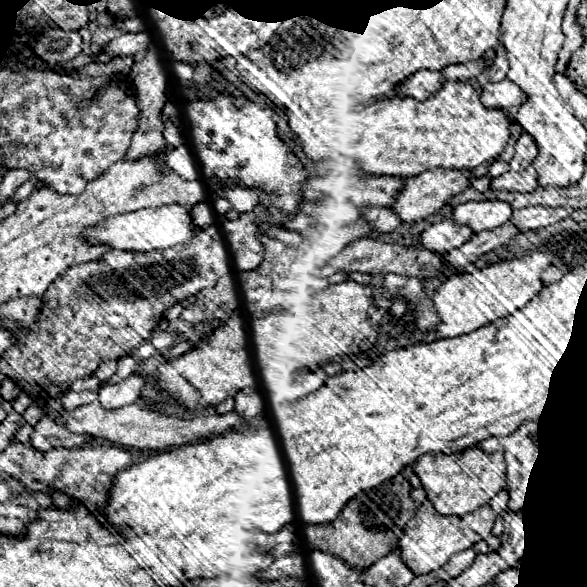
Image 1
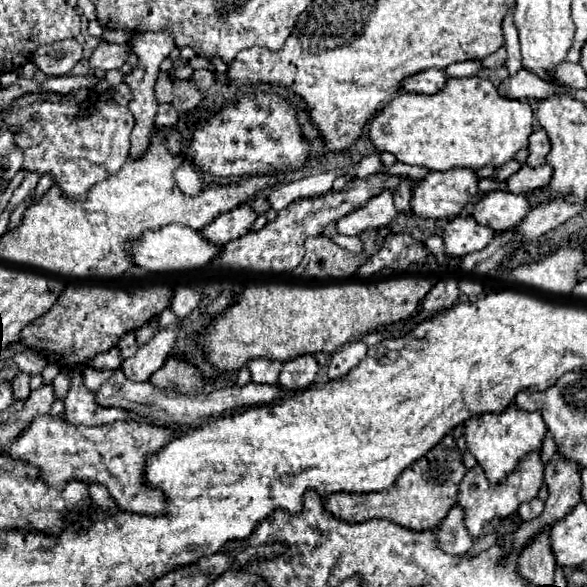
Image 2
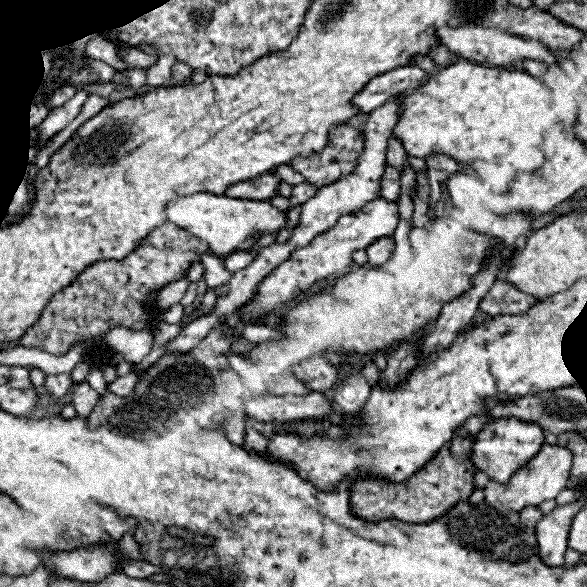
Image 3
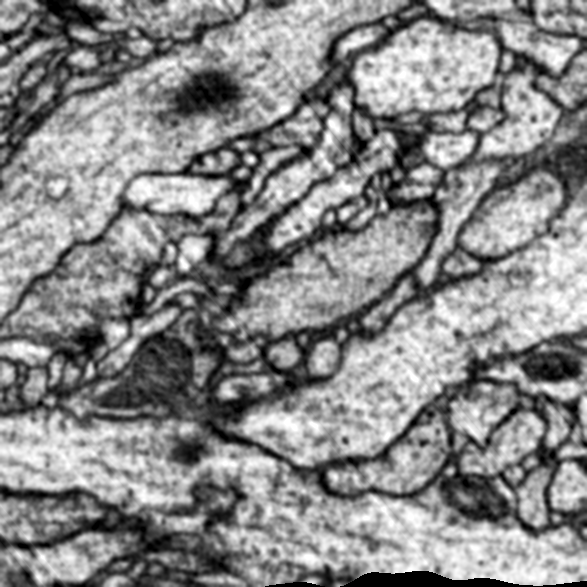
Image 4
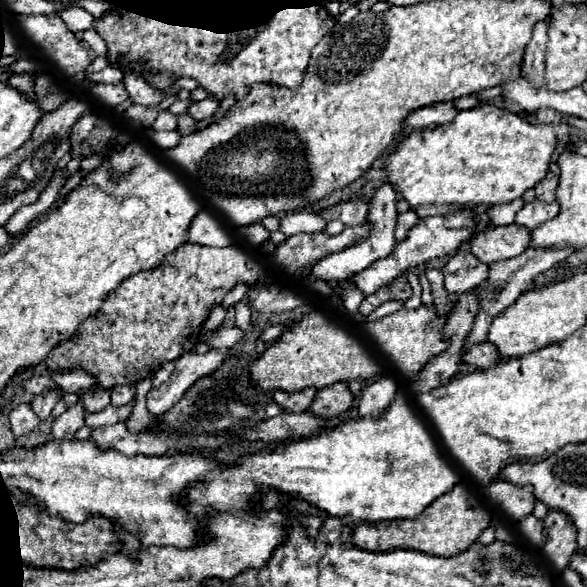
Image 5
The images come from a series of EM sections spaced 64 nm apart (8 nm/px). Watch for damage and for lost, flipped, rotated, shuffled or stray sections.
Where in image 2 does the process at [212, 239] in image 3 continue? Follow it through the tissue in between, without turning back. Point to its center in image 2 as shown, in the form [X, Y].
[175, 249]

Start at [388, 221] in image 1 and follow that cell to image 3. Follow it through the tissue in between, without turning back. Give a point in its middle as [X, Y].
[395, 156]

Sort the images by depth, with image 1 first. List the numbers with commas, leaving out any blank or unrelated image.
1, 2, 5, 4, 3

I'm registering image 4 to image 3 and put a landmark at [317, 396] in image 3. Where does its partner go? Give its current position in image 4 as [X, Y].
[291, 371]

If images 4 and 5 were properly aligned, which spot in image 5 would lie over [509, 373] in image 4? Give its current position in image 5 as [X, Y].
[527, 472]

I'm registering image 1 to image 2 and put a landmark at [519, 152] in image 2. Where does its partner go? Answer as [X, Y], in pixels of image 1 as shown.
[500, 156]

